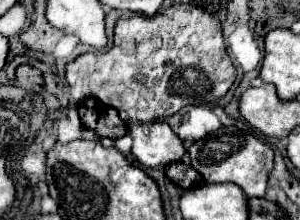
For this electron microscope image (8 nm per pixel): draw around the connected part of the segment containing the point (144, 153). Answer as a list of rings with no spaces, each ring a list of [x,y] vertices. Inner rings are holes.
[[[128,123],[128,135],[132,135],[132,139],[134,139],[134,143],[132,143],[132,155],[144,167],[152,167],[152,169],[164,171],[168,165],[180,163],[184,159],[184,155],[186,155],[184,143],[180,141],[180,137],[166,123],[152,123],[146,133],[142,133],[142,129],[140,129],[138,123]]]

